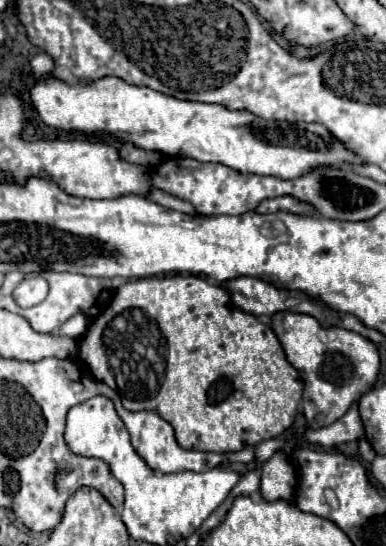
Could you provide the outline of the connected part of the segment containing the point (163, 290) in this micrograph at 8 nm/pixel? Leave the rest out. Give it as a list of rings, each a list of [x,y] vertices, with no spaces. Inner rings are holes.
[[[195,275],[154,276],[141,278],[141,280],[131,280],[123,286],[119,286],[111,304],[107,306],[107,310],[101,312],[93,320],[93,324],[87,330],[87,336],[83,336],[79,340],[79,356],[87,364],[87,370],[93,378],[105,382],[109,388],[113,388],[121,396],[123,406],[127,410],[133,410],[133,412],[155,410],[155,412],[159,412],[175,428],[175,436],[177,436],[179,444],[183,444],[183,448],[203,448],[209,452],[237,452],[239,448],[255,446],[263,440],[279,438],[293,424],[295,414],[297,414],[297,406],[299,406],[299,400],[303,394],[303,380],[301,380],[299,372],[287,362],[285,352],[283,352],[275,332],[271,330],[271,326],[259,322],[253,314],[239,310],[231,302],[231,296],[225,288],[221,288],[217,284],[209,284],[207,280]]]

